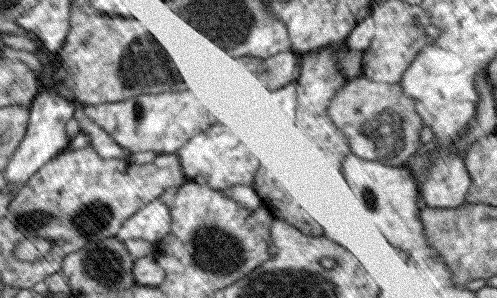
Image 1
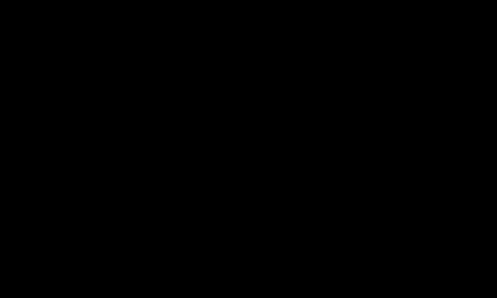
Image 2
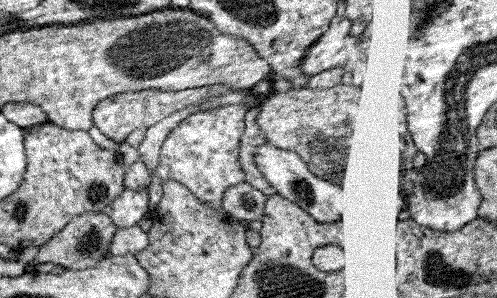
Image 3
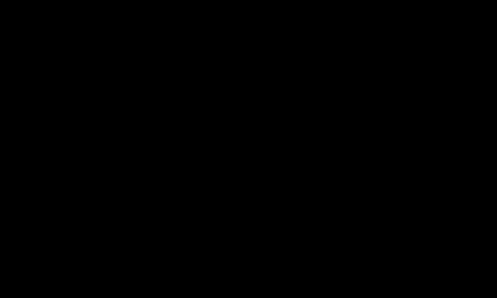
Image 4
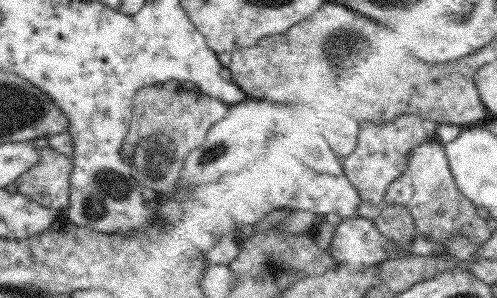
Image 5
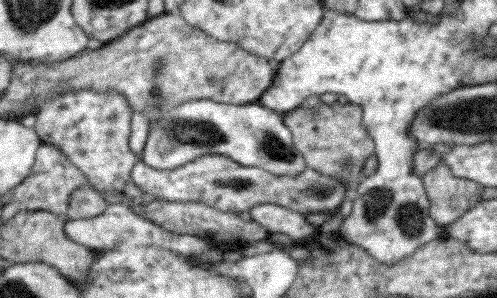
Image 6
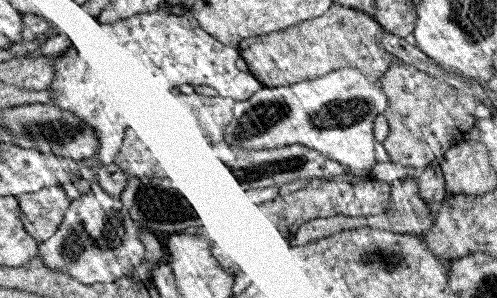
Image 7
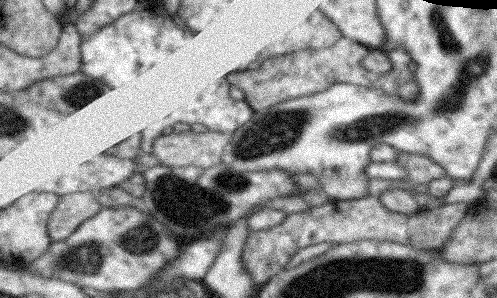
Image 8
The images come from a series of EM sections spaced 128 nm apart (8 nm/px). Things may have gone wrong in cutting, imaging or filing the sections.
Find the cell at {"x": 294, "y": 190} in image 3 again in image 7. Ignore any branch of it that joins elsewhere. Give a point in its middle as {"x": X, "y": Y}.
{"x": 334, "y": 115}

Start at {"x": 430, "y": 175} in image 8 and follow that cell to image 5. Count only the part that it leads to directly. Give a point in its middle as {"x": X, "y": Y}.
{"x": 380, "y": 156}

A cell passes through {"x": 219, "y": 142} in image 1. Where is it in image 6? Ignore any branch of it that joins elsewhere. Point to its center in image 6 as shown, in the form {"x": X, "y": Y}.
{"x": 217, "y": 181}

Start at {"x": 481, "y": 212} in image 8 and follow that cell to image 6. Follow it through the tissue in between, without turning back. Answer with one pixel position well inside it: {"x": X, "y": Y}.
{"x": 32, "y": 236}

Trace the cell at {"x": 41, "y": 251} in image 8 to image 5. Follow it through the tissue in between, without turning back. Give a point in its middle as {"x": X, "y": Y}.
{"x": 2, "y": 214}

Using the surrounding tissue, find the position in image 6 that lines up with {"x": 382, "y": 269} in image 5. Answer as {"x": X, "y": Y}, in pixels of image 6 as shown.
{"x": 105, "y": 261}

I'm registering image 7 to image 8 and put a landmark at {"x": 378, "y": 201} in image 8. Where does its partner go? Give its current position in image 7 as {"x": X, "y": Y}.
{"x": 384, "y": 175}

